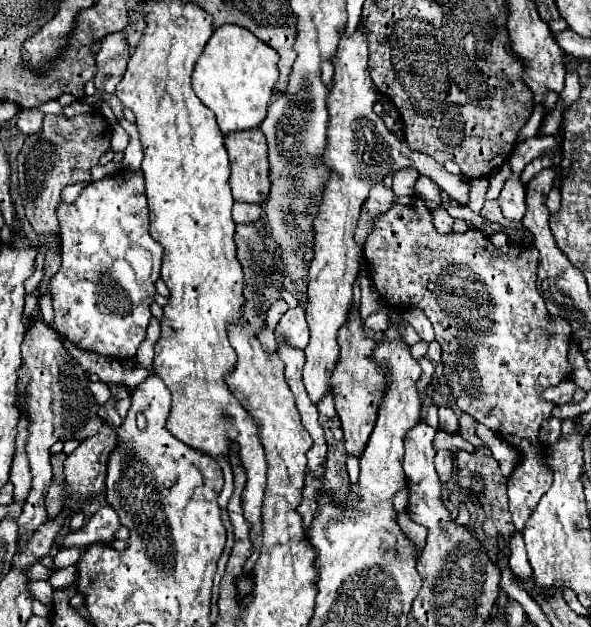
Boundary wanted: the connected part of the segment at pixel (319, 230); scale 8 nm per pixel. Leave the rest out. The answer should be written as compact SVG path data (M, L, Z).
M361 25L353 35L341 31L337 53L331 63L335 67L333 87L327 95L329 109L329 127L327 127L327 147L325 147L325 167L329 169L329 179L323 191L323 203L319 215L315 217L315 257L309 265L309 285L307 285L307 323L311 329L309 345L305 347L305 369L303 383L309 393L309 399L319 405L319 401L331 393L331 373L339 361L339 345L337 331L347 321L347 311L351 307L351 287L357 279L359 265L363 259L363 247L359 247L353 239L361 205L367 201L369 191L375 183L393 175L403 167L411 167L419 171L419 175L429 177L445 191L453 201L461 207L469 205L469 183L463 177L451 175L445 167L433 157L425 157L423 153L411 151L405 143L397 141L373 111L373 105L381 101L377 93L369 69L367 69L367 39L361 33Z

